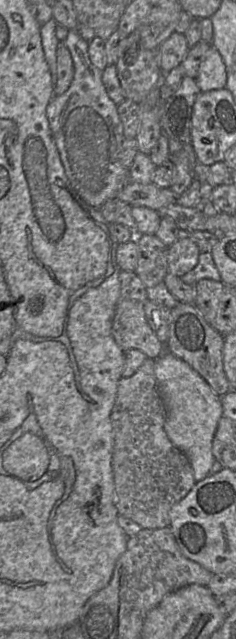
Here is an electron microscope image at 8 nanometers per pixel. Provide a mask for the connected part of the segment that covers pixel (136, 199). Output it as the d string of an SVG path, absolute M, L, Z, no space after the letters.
M130 181L116 198L131 206L147 207L157 211L164 206L176 203L178 197L170 188L158 187L153 183L140 184Z

